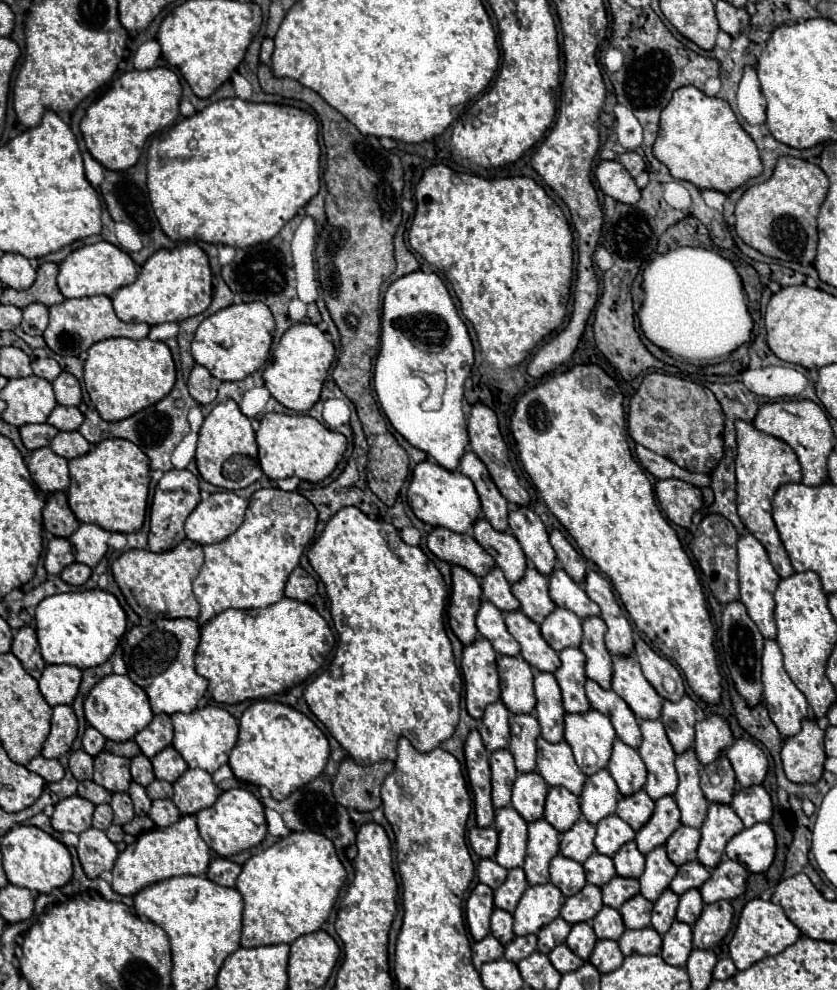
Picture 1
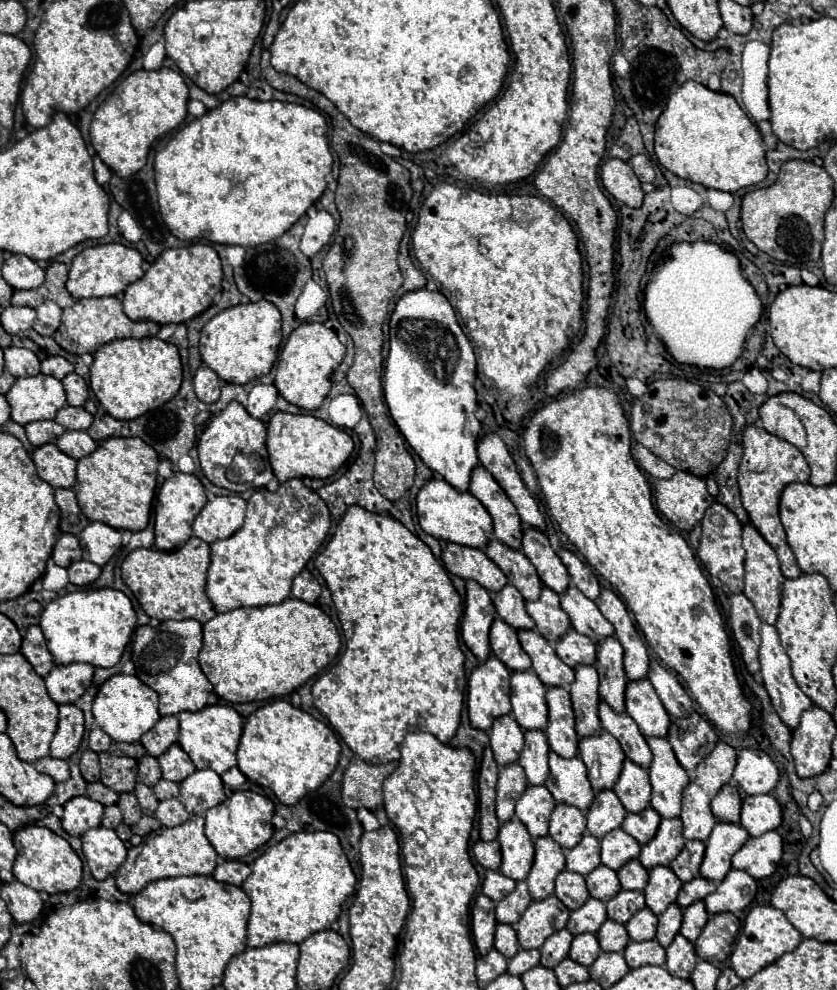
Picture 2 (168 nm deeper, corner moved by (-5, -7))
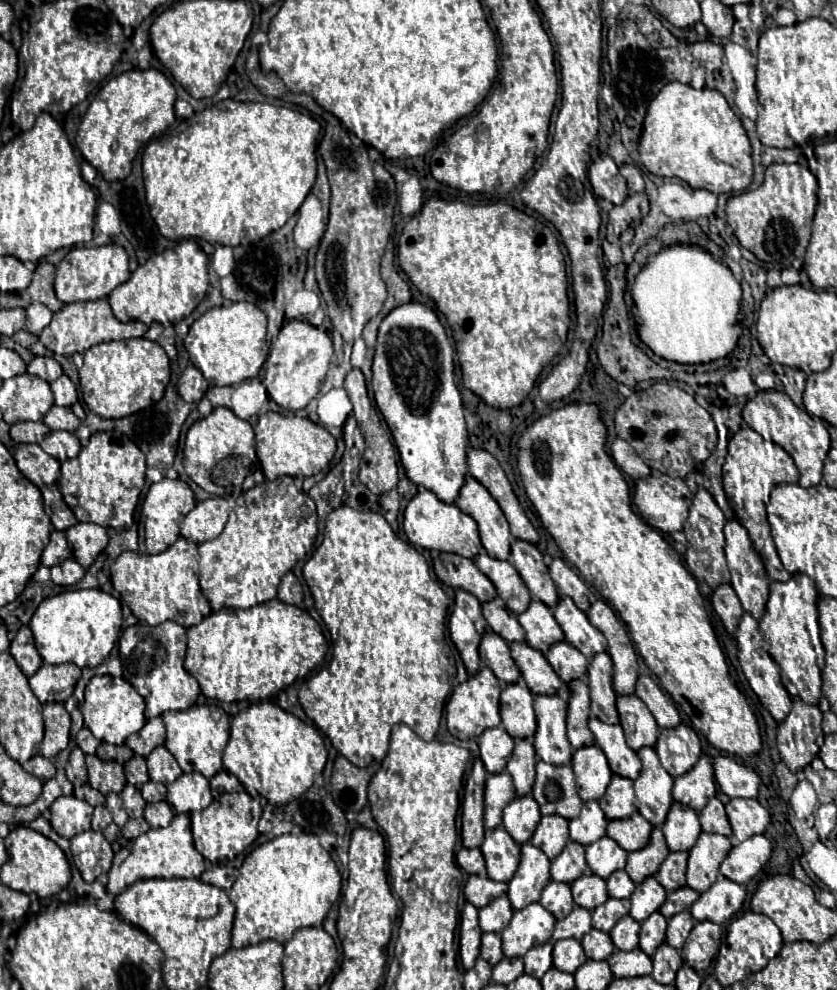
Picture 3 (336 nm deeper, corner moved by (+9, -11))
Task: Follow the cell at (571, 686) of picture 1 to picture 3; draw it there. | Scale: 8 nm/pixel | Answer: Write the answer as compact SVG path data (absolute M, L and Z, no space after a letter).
M583 680L569 684L569 710L567 710L567 736L573 750L593 746L593 734L587 728L589 720L589 688Z

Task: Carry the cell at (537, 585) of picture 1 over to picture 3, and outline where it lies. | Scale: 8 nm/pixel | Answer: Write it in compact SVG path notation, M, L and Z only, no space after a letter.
M533 600L529 608L517 616L519 624L523 626L527 634L527 644L539 652L547 652L555 642L561 642L565 638L561 626L553 618L549 606L545 606L539 600Z

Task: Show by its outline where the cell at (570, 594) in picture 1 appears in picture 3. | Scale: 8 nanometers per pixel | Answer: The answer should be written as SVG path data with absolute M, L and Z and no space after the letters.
M561 598L559 604L553 608L553 616L565 632L565 640L583 656L591 658L607 650L607 638L603 636L603 632L599 632L589 622L587 614L581 612L571 598Z

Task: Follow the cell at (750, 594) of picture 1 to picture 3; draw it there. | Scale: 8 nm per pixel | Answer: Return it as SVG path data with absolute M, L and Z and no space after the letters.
M729 520L723 530L725 530L725 540L727 540L725 556L727 556L727 566L729 566L729 572L731 572L731 586L735 588L735 592L737 592L741 604L743 604L743 610L753 614L753 618L761 618L763 612L765 612L767 598L769 598L769 576L765 572L761 556L753 548L749 534L741 526L739 520Z

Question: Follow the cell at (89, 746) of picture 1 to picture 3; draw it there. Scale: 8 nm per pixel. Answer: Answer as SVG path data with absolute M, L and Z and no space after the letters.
M81 728L77 732L77 746L85 752L85 754L95 754L97 746L99 746L99 740L89 732L89 728Z

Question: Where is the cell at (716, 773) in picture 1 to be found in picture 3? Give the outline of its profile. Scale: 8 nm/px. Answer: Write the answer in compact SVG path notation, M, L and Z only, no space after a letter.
M711 798L707 802L707 806L699 812L699 822L701 822L703 832L721 834L721 836L727 836L727 838L733 836L727 814L725 814L725 806L717 798Z

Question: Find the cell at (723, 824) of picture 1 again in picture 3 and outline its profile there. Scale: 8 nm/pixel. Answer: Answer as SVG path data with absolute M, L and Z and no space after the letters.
M701 834L697 844L689 850L687 886L705 892L719 876L719 866L731 850L731 840L719 834Z

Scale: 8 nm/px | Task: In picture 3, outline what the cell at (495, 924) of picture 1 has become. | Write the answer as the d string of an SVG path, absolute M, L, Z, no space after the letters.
M483 934L481 936L481 958L495 966L503 958L501 936L499 934Z

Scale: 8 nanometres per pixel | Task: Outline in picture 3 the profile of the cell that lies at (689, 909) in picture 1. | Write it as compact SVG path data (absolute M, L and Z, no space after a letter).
M685 910L681 914L675 914L673 918L669 918L669 928L667 928L667 944L681 950L685 946L685 940L691 932L691 928L695 926L695 920L691 918L691 914Z

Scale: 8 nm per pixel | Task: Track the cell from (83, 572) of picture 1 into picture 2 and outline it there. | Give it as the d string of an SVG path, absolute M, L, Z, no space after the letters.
M79 560L79 562L75 562L75 564L71 564L67 568L67 574L69 574L69 582L71 584L75 584L75 586L87 586L87 584L95 582L101 576L101 568L95 566L93 562Z

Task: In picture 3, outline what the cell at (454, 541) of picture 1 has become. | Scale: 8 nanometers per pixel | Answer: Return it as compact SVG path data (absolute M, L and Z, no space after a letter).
M439 554L439 558L433 562L437 578L451 588L461 588L465 592L471 592L479 602L489 602L497 596L497 590L493 582L477 570L473 560L457 556L457 554Z

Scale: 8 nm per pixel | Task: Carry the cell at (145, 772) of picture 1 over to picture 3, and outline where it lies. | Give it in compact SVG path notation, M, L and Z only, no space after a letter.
M133 756L123 766L125 766L125 776L127 776L129 784L141 788L145 782L149 782L149 774L147 774L147 766L145 766L143 756Z

